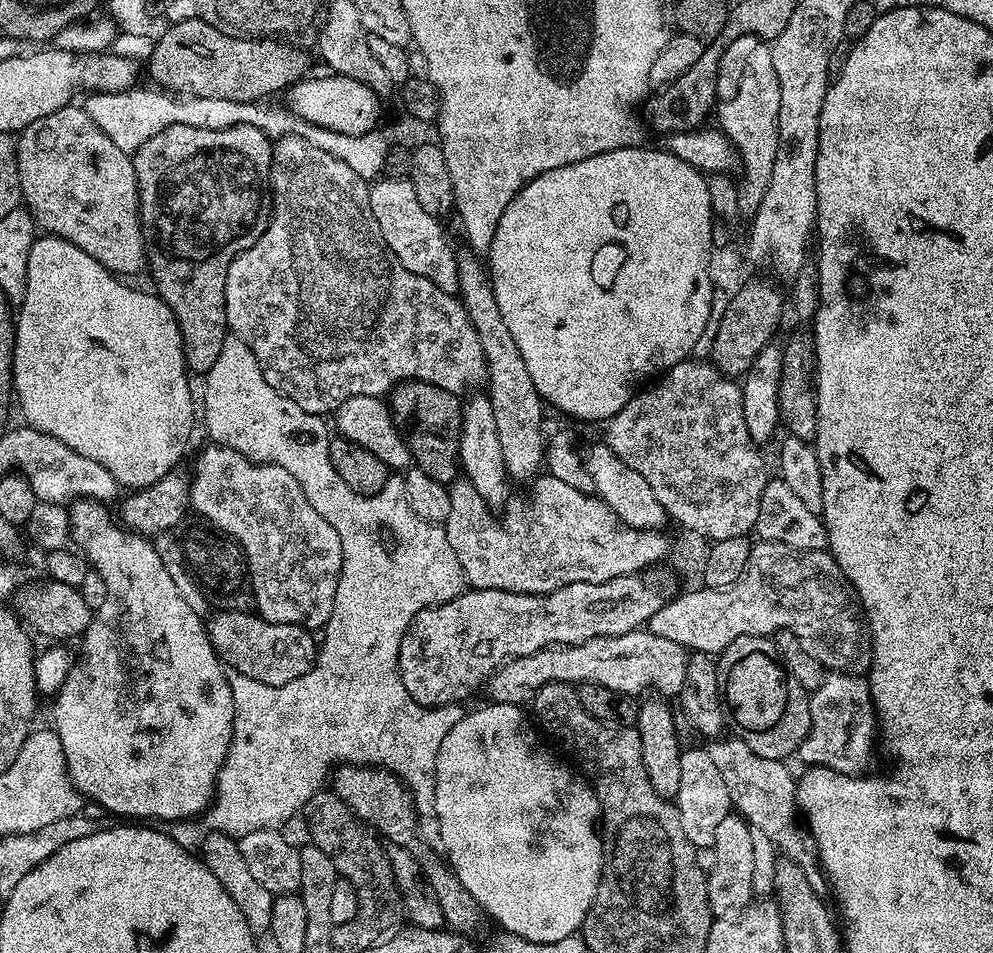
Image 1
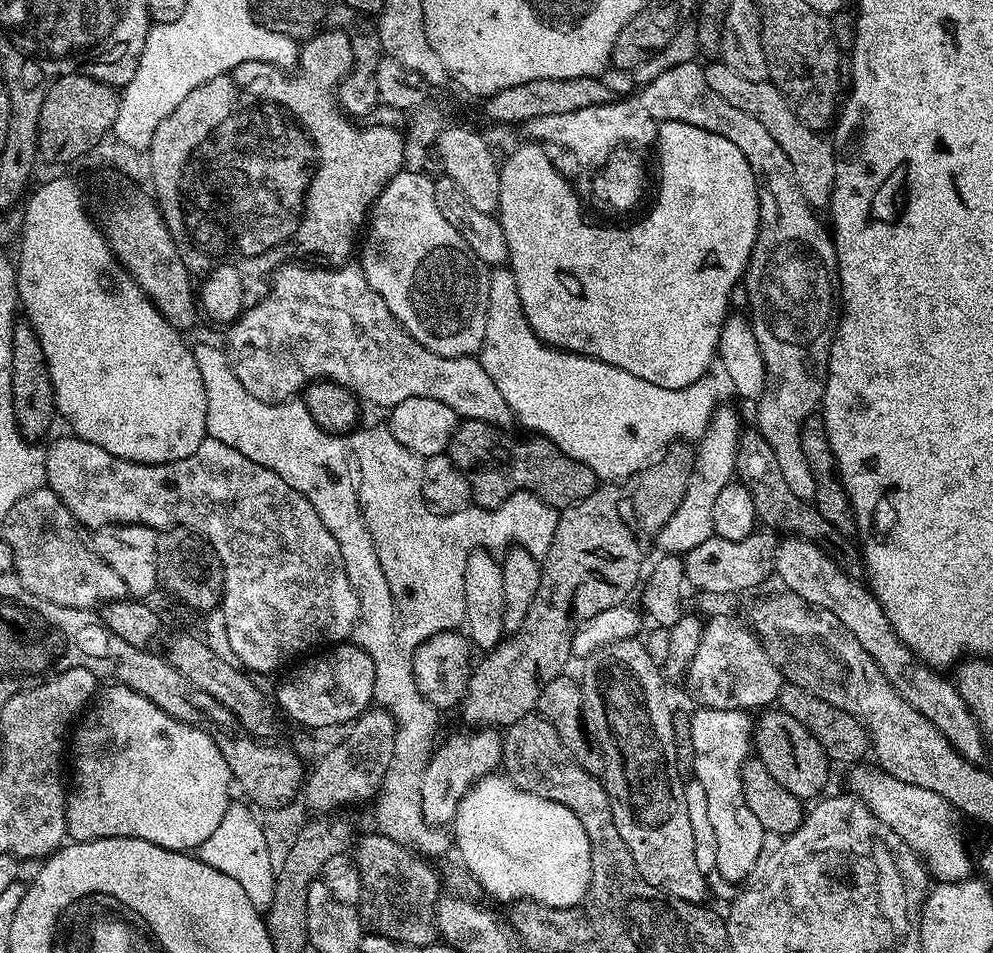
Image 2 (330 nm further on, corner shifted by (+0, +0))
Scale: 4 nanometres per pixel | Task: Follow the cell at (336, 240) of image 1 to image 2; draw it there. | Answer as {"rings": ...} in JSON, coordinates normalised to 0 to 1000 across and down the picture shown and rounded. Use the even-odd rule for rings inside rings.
{"rings":[[[286,275],[278,281],[273,289],[270,305],[254,319],[255,323],[247,322],[229,345],[231,348],[230,361],[228,360],[228,377],[234,383],[234,391],[240,397],[240,401],[244,401],[244,405],[248,405],[248,409],[252,413],[256,413],[256,418],[260,418],[265,424],[285,424],[287,420],[301,417],[310,404],[317,403],[320,399],[334,399],[346,407],[351,407],[368,425],[380,424],[381,427],[387,428],[386,430],[395,429],[401,422],[409,422],[409,418],[437,418],[441,422],[449,422],[449,426],[453,426],[453,430],[457,430],[460,438],[469,441],[484,441],[490,445],[496,445],[498,449],[509,451],[517,448],[515,446],[518,445],[516,430],[510,424],[510,418],[506,418],[506,413],[502,413],[502,407],[497,405],[493,392],[489,392],[489,388],[483,383],[482,377],[479,374],[453,376],[429,367],[429,363],[420,359],[409,345],[403,342],[397,334],[397,329],[393,329],[389,317],[385,317],[385,313],[375,303],[373,296],[369,296],[369,288],[363,281],[362,276],[351,275],[345,279],[321,279],[322,281],[305,281],[304,278],[298,276],[302,275]]]}

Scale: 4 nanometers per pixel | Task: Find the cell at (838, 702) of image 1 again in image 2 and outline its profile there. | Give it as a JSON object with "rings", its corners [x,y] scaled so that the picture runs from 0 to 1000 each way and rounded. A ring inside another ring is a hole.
{"rings":[[[862,804],[855,809],[859,809],[854,814],[854,823],[858,826],[855,828],[866,836],[866,841],[903,882],[906,880],[916,893],[923,894],[931,901],[930,910],[940,924],[956,928],[980,918],[981,902],[975,899],[971,877],[963,870],[965,853],[956,839],[949,837],[949,833],[941,833],[941,829],[916,825],[916,821],[904,821],[904,816],[885,805],[866,805],[870,804]]]}

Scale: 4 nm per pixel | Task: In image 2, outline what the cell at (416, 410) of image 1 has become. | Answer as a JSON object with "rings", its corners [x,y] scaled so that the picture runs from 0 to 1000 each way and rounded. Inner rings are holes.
{"rings":[[[464,440],[459,446],[455,463],[451,465],[450,478],[465,493],[469,506],[475,515],[475,529],[481,533],[502,533],[504,529],[514,523],[514,518],[519,516],[536,516],[543,520],[550,529],[556,530],[561,535],[573,533],[584,525],[591,523],[593,518],[599,516],[602,511],[602,501],[594,489],[566,476],[558,464],[554,464],[549,458],[543,455],[528,455],[523,462],[520,458],[515,458],[515,452],[498,449],[496,445],[490,445],[484,441]]]}

